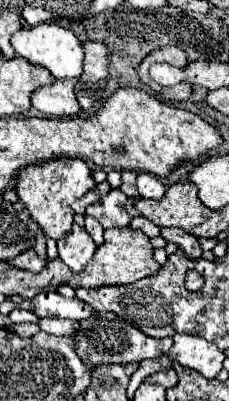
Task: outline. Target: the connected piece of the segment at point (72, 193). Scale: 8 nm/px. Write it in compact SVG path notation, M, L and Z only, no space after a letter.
M60 158L54 162L46 162L42 166L28 166L20 172L16 180L16 194L28 208L30 216L38 226L46 232L48 238L60 240L74 224L74 210L72 202L82 198L86 192L90 192L96 186L90 168L80 158Z

